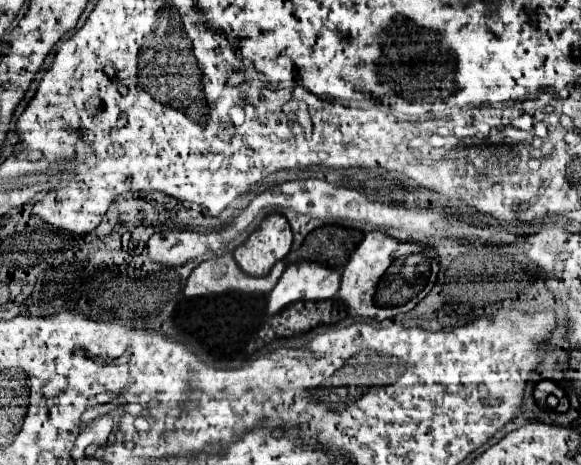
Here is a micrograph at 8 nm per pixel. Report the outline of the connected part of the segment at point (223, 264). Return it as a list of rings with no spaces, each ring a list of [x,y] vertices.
[[[222,255],[222,257],[214,257],[208,261],[202,261],[188,277],[188,283],[184,287],[184,297],[206,297],[206,295],[224,295],[224,293],[242,293],[242,295],[268,295],[272,291],[272,287],[276,285],[276,281],[282,277],[286,265],[282,261],[278,261],[272,271],[266,277],[250,277],[246,273],[242,273],[234,261],[232,255]]]

